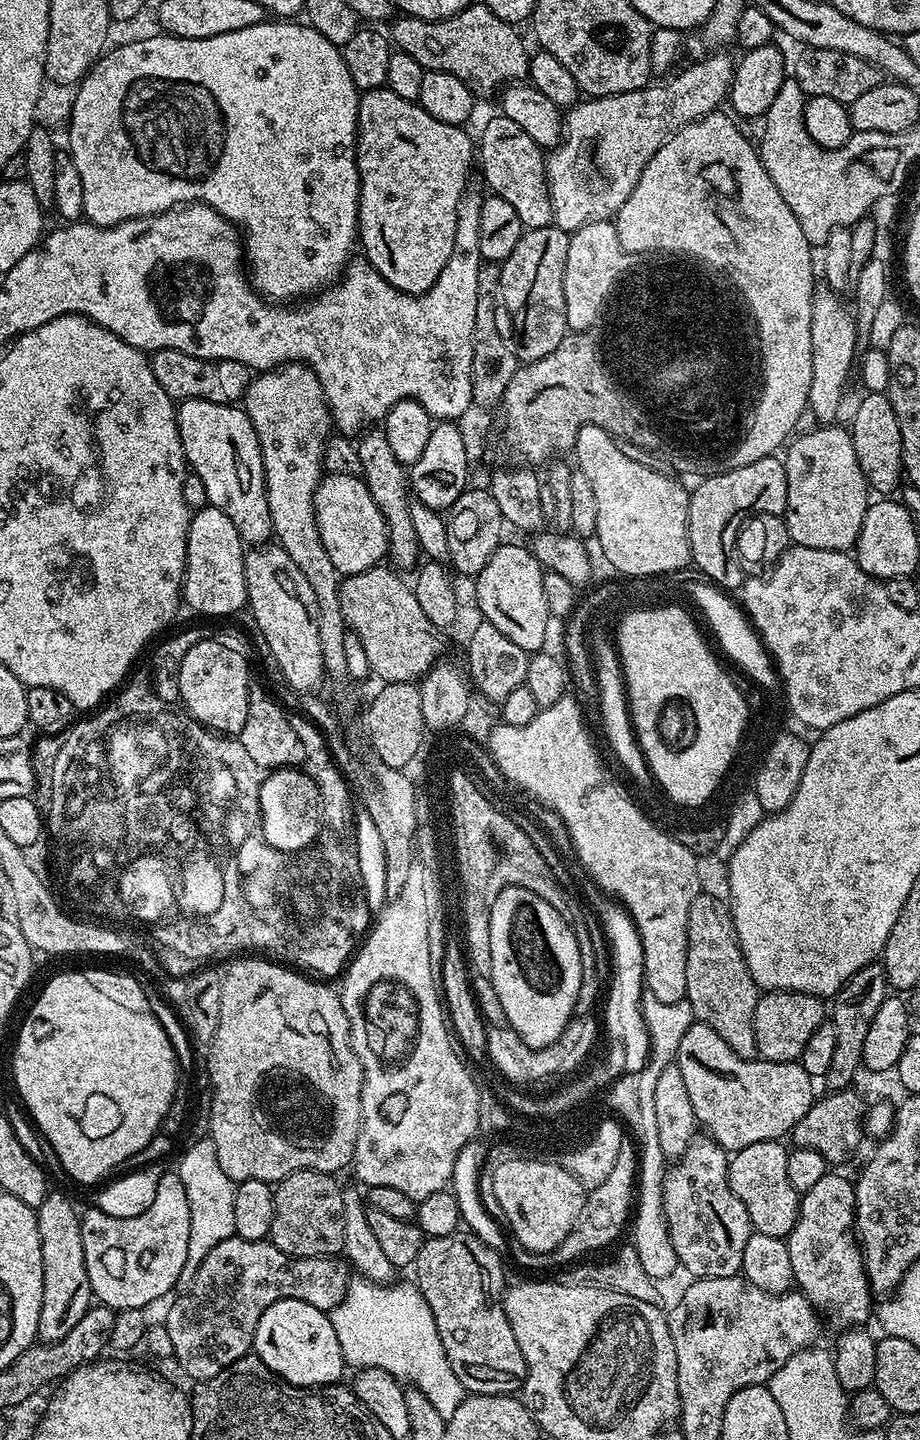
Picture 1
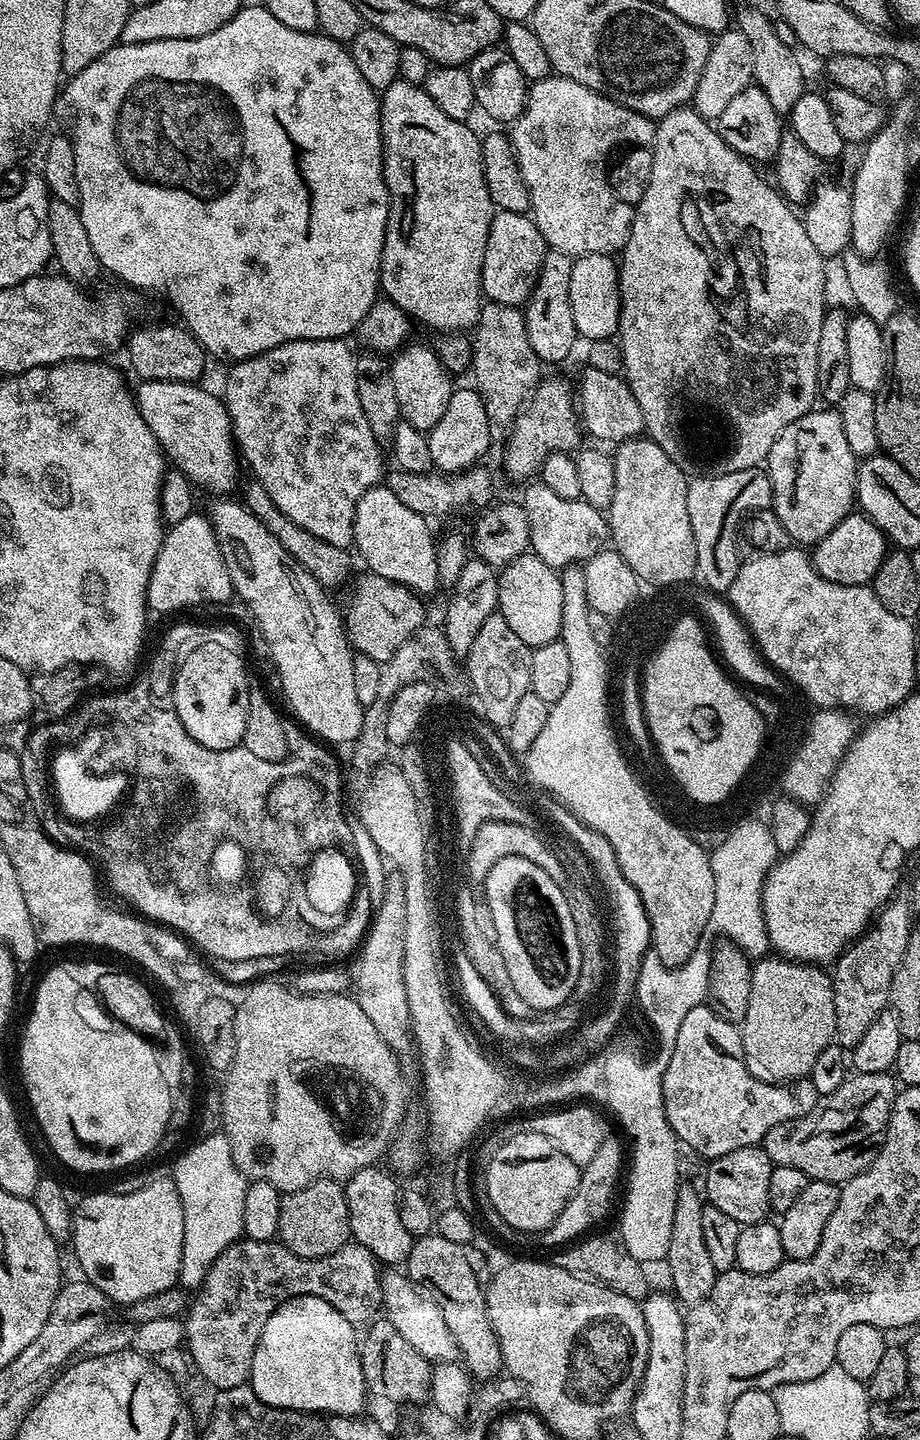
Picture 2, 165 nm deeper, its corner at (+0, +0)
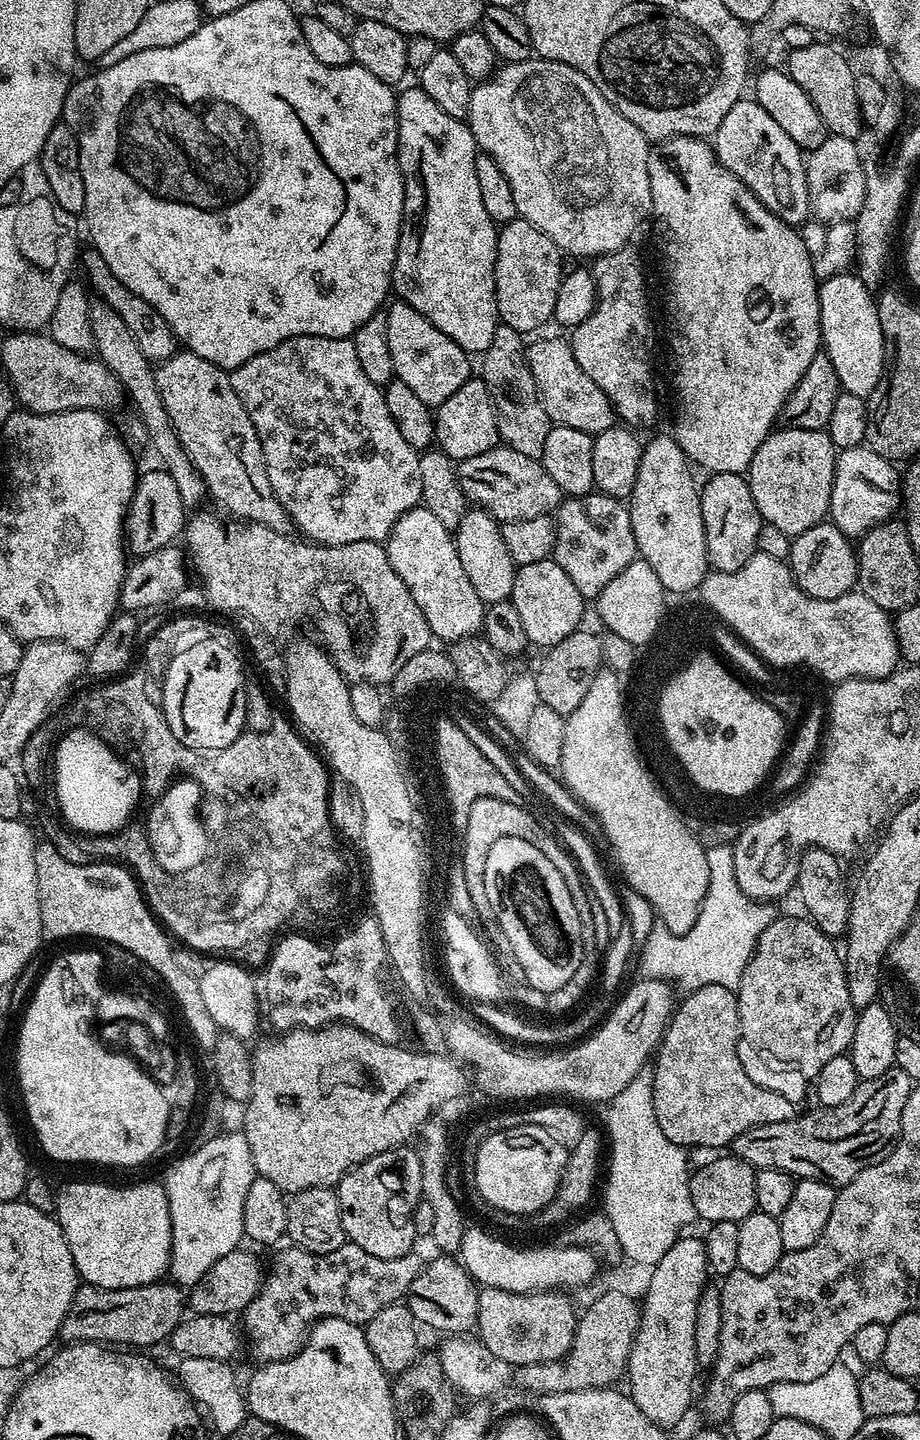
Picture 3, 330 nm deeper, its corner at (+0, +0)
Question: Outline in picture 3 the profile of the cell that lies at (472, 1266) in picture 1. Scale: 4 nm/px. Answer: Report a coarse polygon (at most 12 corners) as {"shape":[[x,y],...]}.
{"shape":[[459,1259],[421,1267],[406,1303],[440,1334],[476,1328],[478,1285]]}

